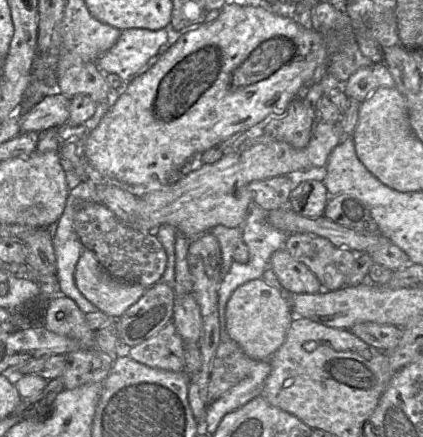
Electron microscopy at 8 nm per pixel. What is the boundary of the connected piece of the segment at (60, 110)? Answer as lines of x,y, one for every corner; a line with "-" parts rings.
62,93
48,94
26,110
20,120
21,132
44,132
68,122
71,99

